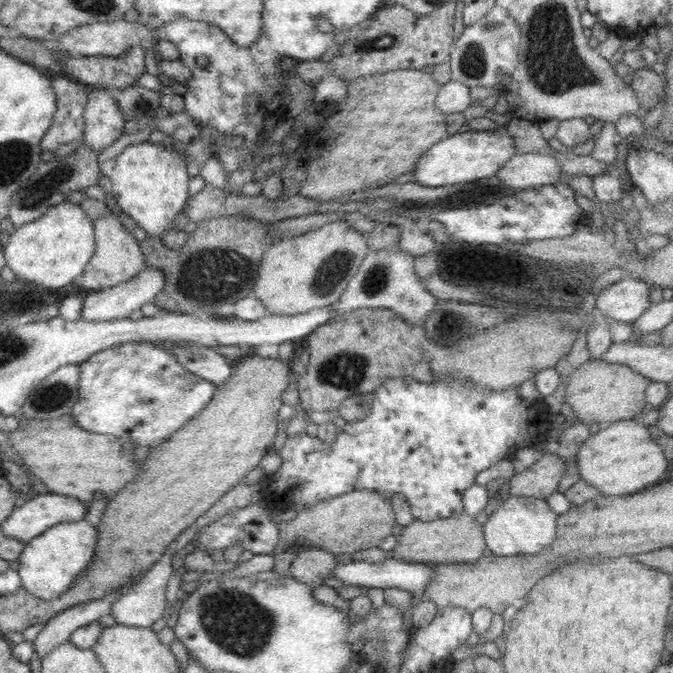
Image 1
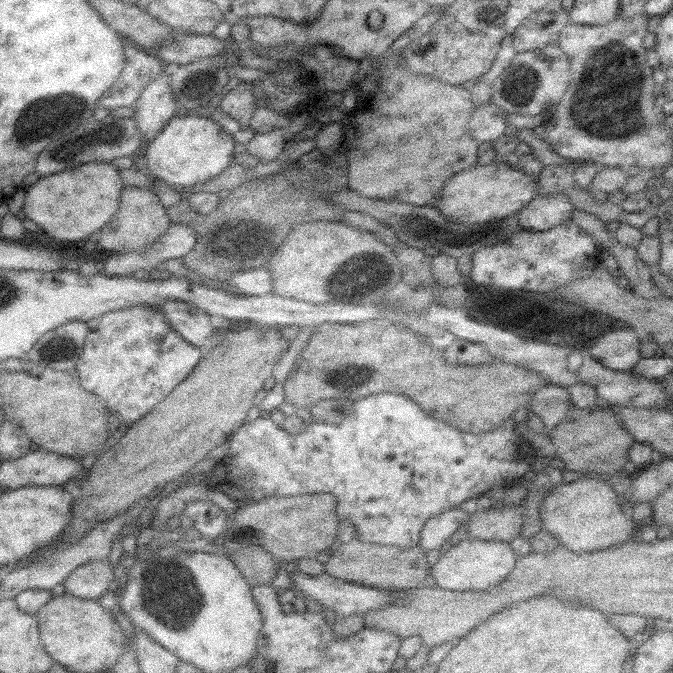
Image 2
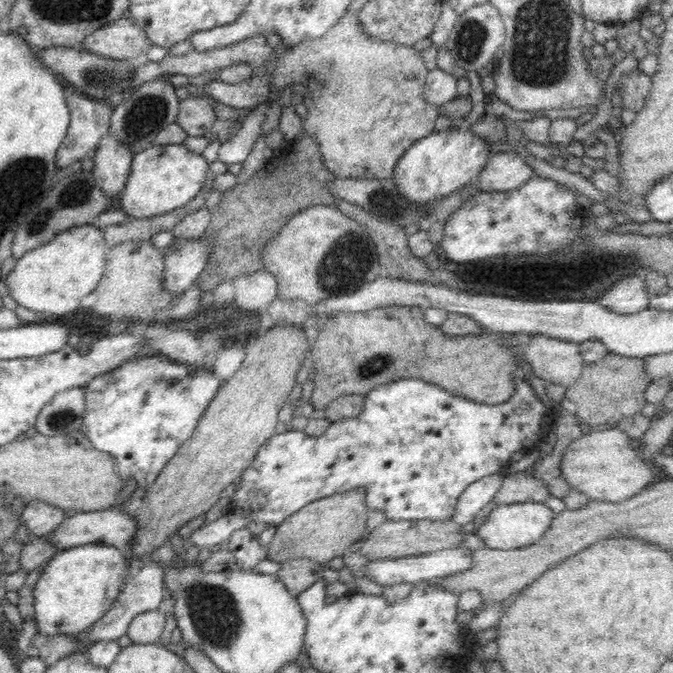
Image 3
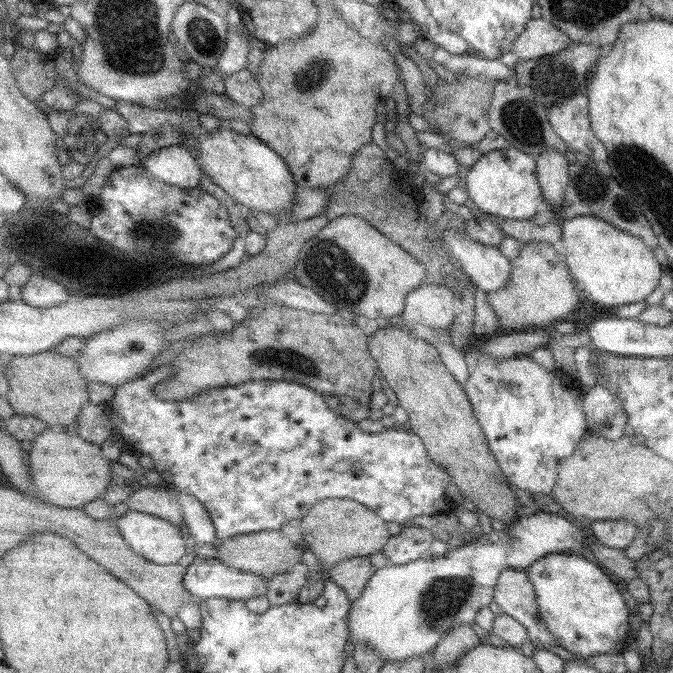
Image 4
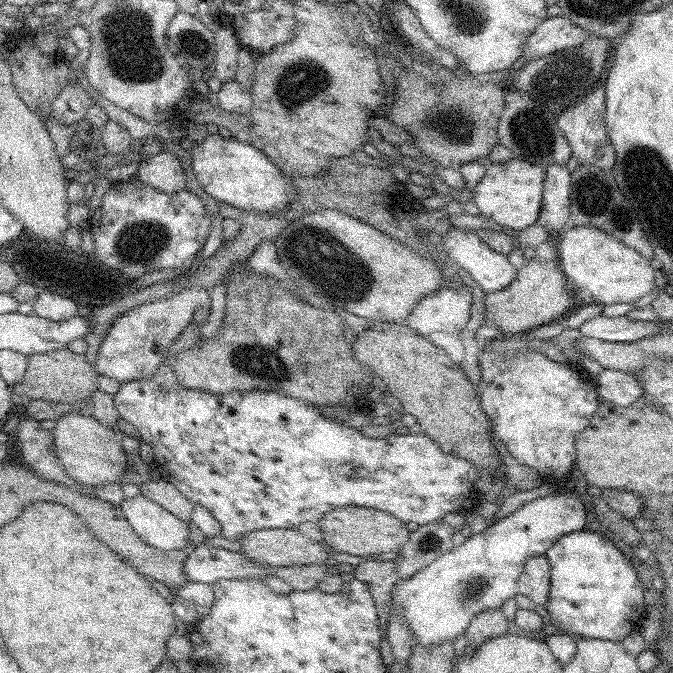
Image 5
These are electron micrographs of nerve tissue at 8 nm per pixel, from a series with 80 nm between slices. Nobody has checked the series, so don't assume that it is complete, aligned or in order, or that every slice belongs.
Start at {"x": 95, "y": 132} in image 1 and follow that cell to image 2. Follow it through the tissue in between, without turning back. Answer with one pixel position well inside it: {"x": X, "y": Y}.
{"x": 154, "y": 109}

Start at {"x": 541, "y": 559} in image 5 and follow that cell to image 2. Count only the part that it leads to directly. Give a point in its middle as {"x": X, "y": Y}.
{"x": 47, "y": 574}

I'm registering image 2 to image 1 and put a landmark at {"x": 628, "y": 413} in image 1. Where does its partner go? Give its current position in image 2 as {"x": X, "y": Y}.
{"x": 606, "y": 469}

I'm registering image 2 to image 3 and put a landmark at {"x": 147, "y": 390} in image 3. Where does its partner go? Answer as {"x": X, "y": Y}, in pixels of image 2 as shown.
{"x": 138, "y": 340}

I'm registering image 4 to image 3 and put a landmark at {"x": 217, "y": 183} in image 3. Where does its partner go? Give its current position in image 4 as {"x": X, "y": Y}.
{"x": 458, "y": 195}

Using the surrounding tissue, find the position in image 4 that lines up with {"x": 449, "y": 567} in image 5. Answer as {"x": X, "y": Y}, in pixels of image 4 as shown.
{"x": 425, "y": 570}

